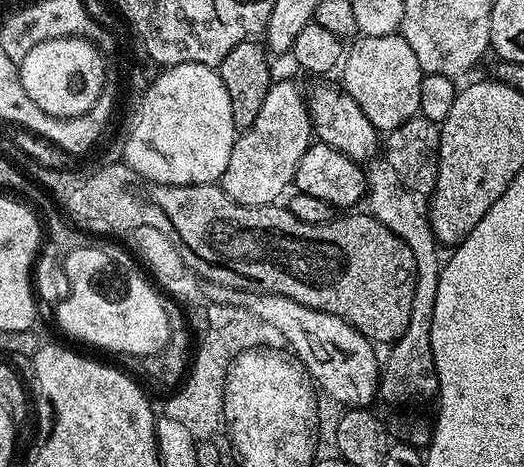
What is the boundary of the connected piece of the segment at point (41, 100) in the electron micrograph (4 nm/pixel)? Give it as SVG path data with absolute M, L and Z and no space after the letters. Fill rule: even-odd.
M46 39L41 45L33 45L20 61L19 76L29 101L34 101L37 109L53 117L72 119L85 114L98 101L104 91L107 68L100 48L86 39Z

